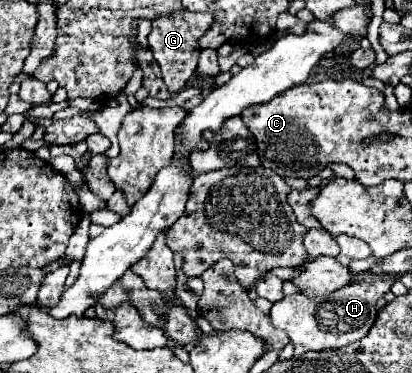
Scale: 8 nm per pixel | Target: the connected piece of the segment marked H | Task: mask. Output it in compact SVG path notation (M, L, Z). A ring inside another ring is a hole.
M381 278L363 280L363 282L343 286L341 290L335 290L333 294L325 298L309 298L305 294L285 296L283 300L273 304L269 318L275 328L281 328L287 332L289 340L295 346L295 356L301 356L311 350L319 352L319 350L329 350L329 348L341 348L341 346L361 340L369 332L377 316L375 302L385 292L389 292L393 282L395 280L381 280Z

